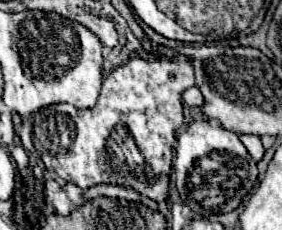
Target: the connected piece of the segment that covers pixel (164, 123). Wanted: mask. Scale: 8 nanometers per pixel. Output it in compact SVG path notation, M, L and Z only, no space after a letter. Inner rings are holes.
M134 57L128 63L116 67L104 79L94 109L76 109L68 103L56 103L40 109L38 113L32 113L20 129L22 147L28 151L30 145L34 145L36 153L40 149L46 169L54 171L66 183L76 183L80 187L92 187L98 183L132 185L140 189L142 195L154 201L164 201L168 195L172 169L172 145L176 143L176 131L184 121L180 93L192 85L194 69L188 59L144 61L140 57ZM118 125L126 125L128 133L134 137L138 149L142 151L148 173L152 177L148 183L140 181L140 175L130 175L124 165L116 165L108 159L108 139Z

